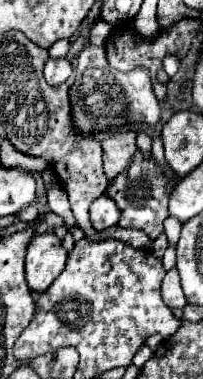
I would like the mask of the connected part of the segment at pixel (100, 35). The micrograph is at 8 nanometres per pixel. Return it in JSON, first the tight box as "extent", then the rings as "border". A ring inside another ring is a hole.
{"extent":[89,20,113,46],"border":[[[101,20],[93,22],[89,26],[89,44],[97,44],[97,46],[105,44],[105,40],[109,38],[109,32],[113,32],[113,26],[109,26],[109,24],[101,22]]]}

